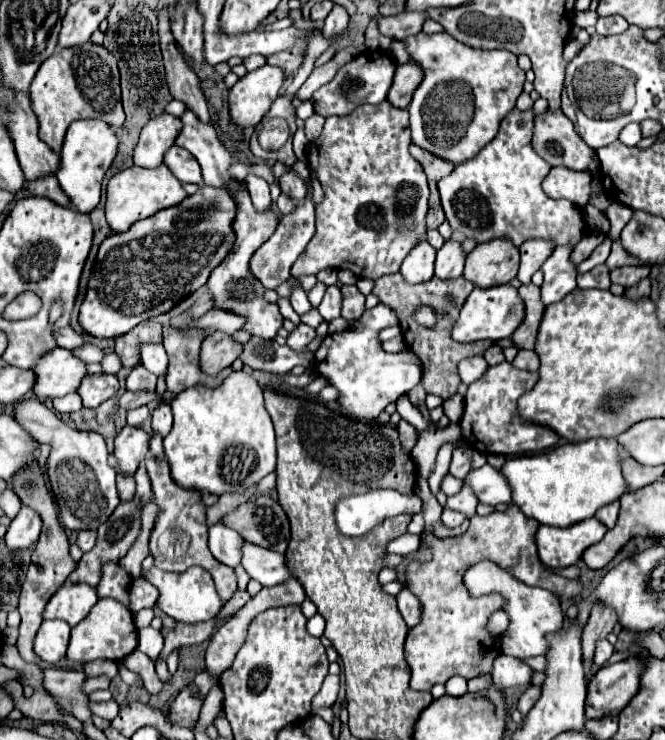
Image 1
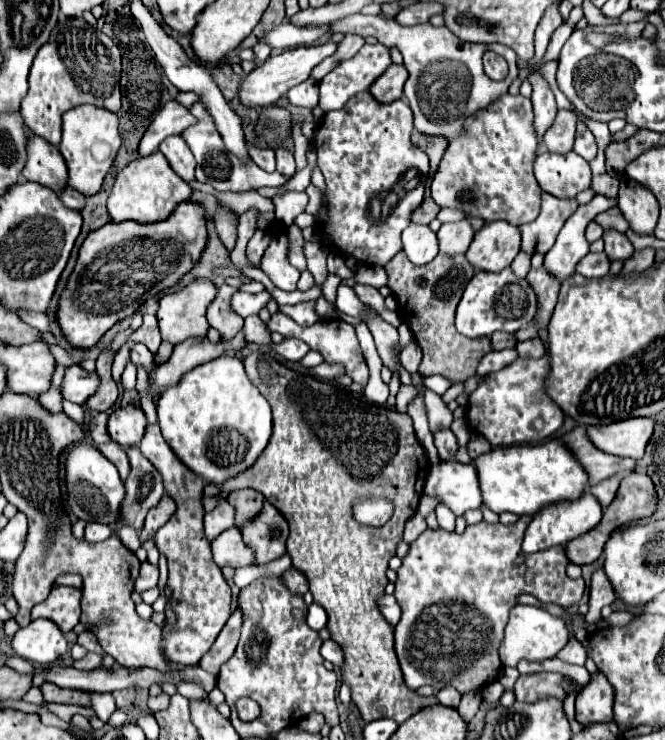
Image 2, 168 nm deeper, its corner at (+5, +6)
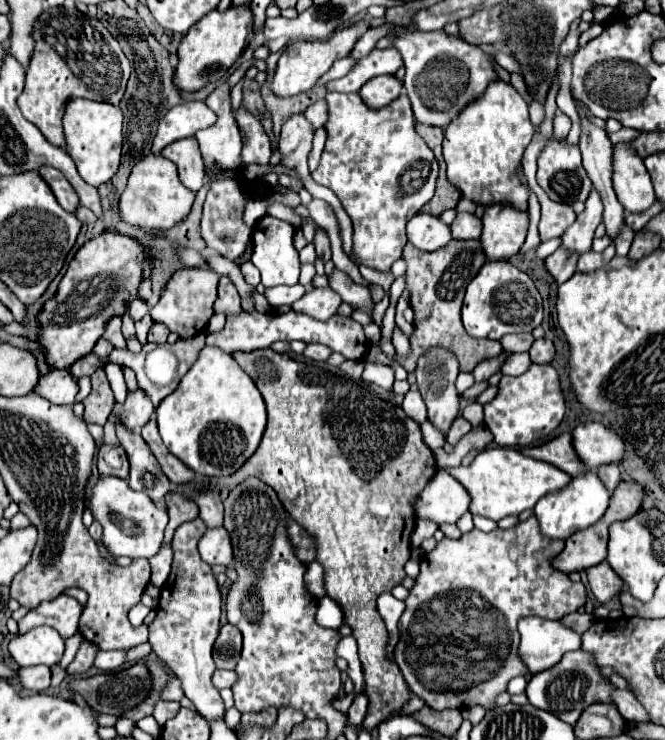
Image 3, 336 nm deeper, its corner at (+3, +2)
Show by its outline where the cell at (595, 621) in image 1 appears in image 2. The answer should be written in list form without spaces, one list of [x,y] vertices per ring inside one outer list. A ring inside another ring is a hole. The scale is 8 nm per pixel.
[[[597,568],[591,576],[591,586],[589,586],[589,612],[587,612],[587,622],[595,624],[601,618],[601,608],[611,604],[615,600],[615,590],[609,582],[609,578],[605,576],[603,568]]]

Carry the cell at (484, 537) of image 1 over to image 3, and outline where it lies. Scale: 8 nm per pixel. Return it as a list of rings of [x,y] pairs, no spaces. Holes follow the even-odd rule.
[[[535,516],[509,530],[497,528],[493,532],[481,532],[473,528],[459,540],[443,538],[437,542],[437,546],[419,562],[421,570],[415,578],[415,586],[409,590],[409,602],[405,600],[409,608],[403,612],[399,622],[401,638],[393,652],[393,660],[397,656],[397,666],[411,692],[435,710],[465,708],[475,704],[491,708],[495,696],[505,692],[511,678],[527,674],[529,670],[517,656],[517,620],[523,616],[559,620],[565,614],[585,606],[587,600],[587,592],[581,582],[571,582],[565,572],[551,566],[551,560],[561,550],[563,540],[545,538],[539,532],[539,522]]]

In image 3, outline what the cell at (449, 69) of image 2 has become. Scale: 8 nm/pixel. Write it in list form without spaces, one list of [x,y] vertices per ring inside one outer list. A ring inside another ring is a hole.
[[[401,26],[389,30],[393,36],[393,46],[399,50],[405,62],[403,86],[413,106],[417,122],[425,126],[447,128],[463,106],[469,106],[483,96],[489,82],[499,80],[495,70],[495,58],[485,54],[481,48],[463,42],[459,36],[451,36],[443,30],[437,32],[419,32]]]

